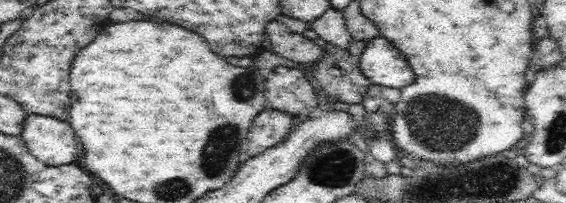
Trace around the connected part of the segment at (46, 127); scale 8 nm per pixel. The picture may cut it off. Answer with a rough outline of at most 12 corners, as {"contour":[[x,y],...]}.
{"contour":[[27,114],[28,150],[56,167],[79,162],[74,132],[53,116]]}

